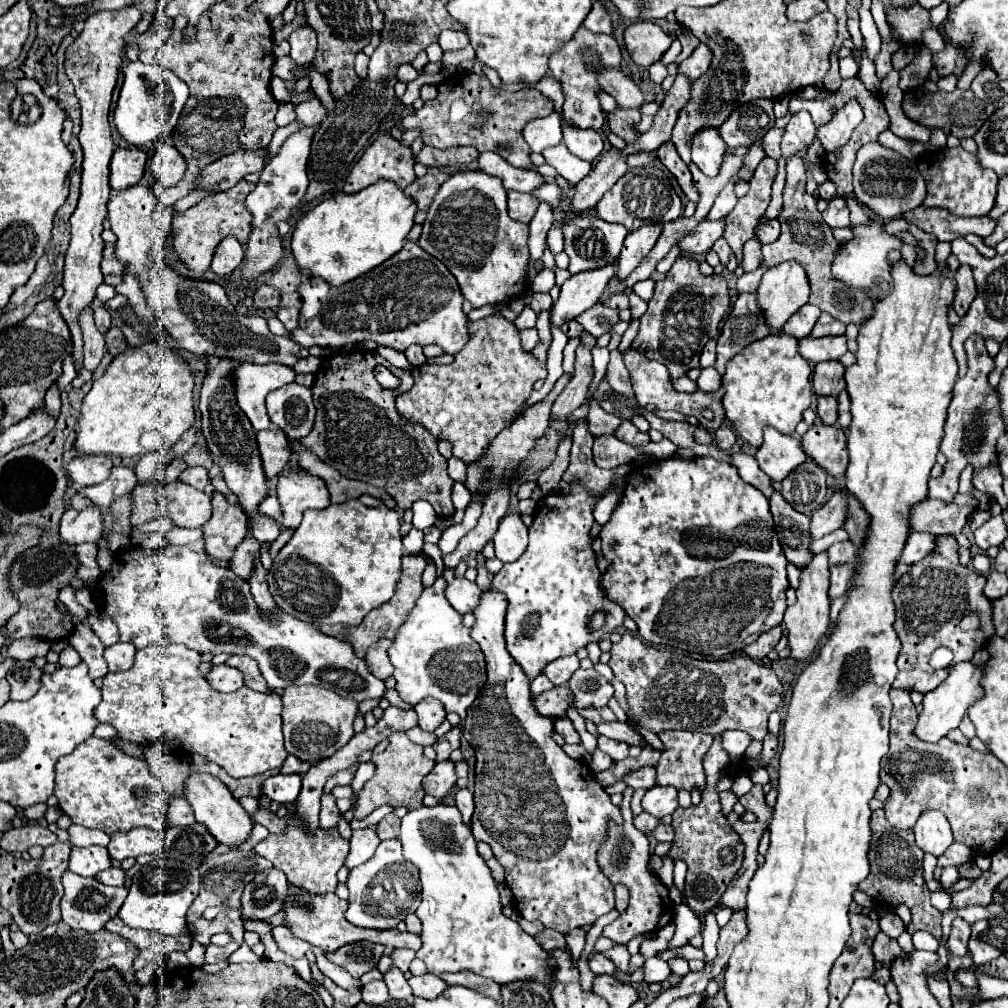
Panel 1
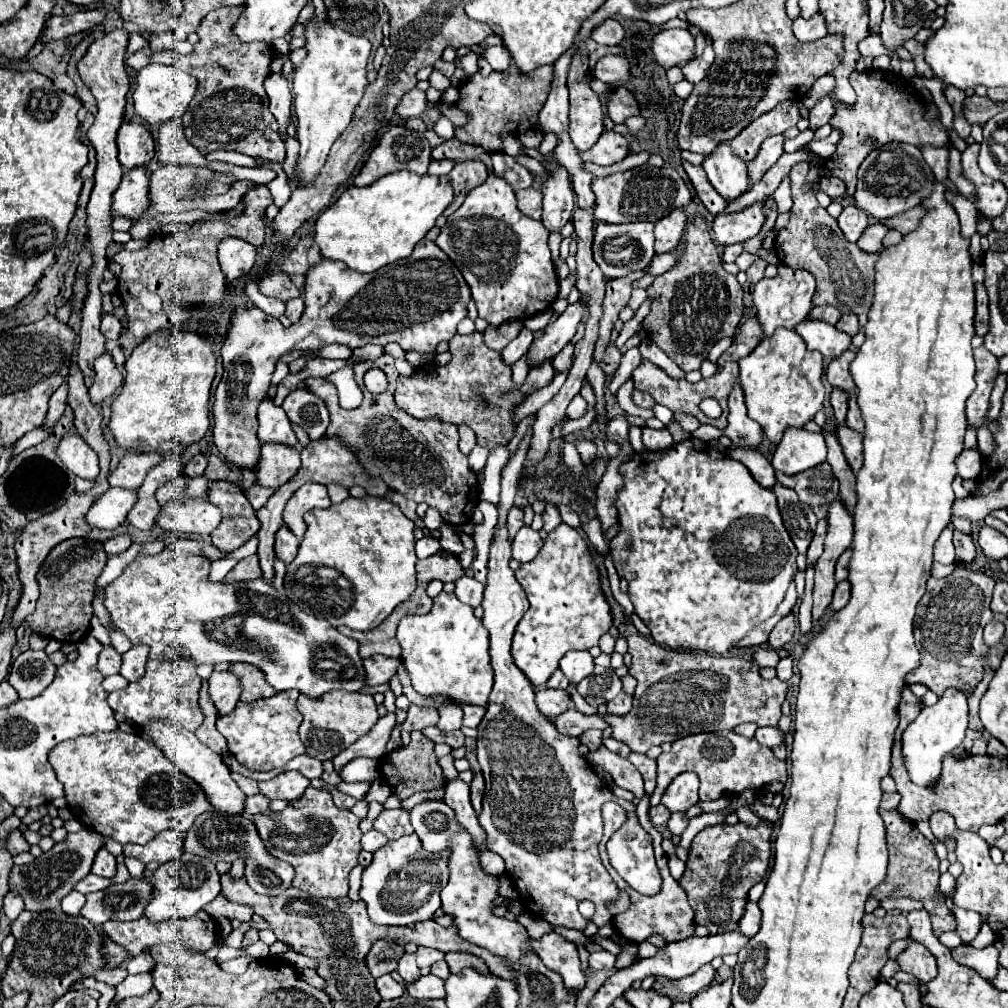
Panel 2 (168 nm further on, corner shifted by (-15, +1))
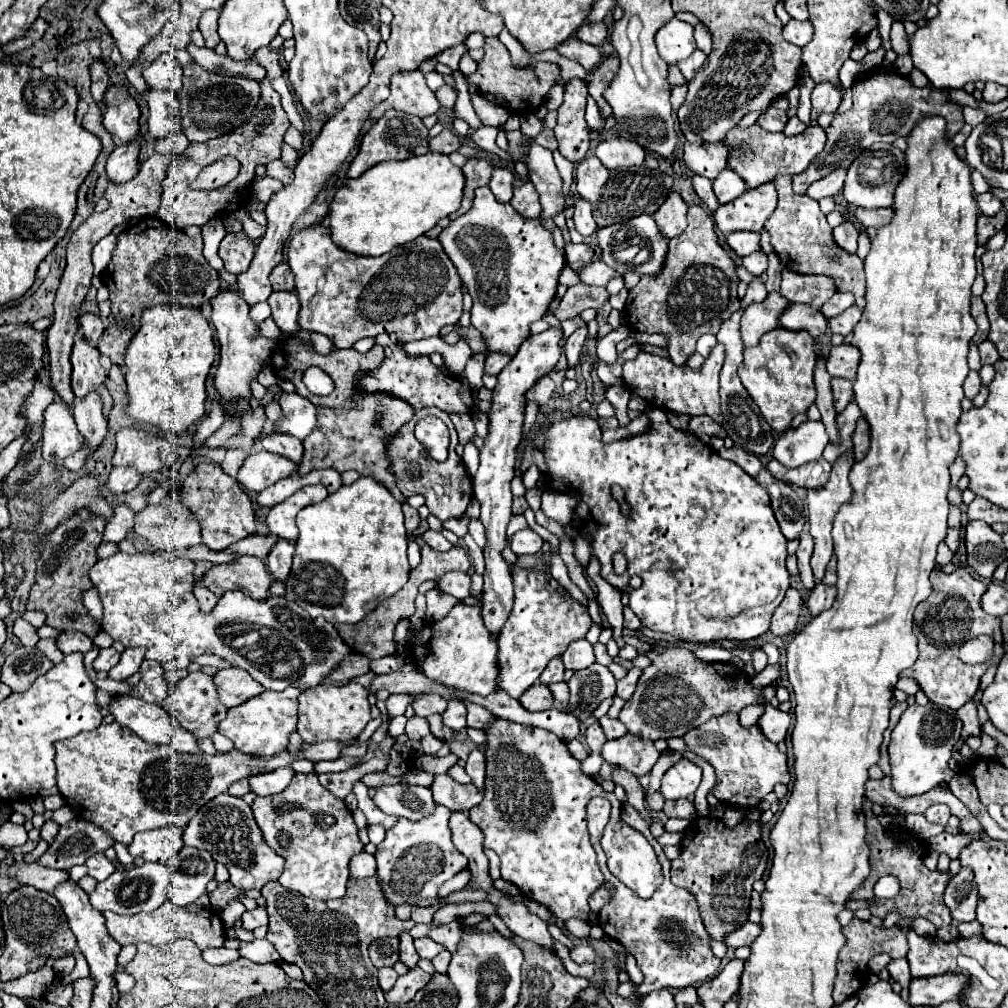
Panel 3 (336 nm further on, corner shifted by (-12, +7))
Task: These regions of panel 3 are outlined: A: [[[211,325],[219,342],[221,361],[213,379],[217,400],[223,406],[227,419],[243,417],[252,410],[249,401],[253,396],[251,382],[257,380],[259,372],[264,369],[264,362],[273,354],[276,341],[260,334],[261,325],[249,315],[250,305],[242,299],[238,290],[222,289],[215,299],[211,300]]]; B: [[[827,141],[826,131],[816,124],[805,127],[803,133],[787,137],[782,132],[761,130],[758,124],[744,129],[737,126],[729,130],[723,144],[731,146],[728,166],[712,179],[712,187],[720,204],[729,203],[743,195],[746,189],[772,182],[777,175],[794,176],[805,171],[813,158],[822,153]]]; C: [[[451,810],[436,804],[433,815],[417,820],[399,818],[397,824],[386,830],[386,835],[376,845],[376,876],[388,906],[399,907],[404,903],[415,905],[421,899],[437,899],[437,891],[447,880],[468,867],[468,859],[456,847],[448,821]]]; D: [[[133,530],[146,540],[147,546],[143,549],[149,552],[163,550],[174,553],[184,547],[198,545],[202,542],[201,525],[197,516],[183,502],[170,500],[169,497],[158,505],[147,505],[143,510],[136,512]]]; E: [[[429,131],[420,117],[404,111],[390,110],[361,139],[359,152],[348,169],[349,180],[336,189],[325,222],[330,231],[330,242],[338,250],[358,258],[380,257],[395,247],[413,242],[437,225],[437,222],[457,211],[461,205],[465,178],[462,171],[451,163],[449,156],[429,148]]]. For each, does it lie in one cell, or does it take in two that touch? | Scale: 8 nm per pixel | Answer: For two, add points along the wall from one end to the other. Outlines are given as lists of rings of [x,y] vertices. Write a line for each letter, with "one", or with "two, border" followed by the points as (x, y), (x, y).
A: one
B: two, border (728, 165), (739, 175), (748, 187)
C: one
D: one
E: two, border (429, 151), (409, 158), (378, 162), (357, 178), (349, 178)

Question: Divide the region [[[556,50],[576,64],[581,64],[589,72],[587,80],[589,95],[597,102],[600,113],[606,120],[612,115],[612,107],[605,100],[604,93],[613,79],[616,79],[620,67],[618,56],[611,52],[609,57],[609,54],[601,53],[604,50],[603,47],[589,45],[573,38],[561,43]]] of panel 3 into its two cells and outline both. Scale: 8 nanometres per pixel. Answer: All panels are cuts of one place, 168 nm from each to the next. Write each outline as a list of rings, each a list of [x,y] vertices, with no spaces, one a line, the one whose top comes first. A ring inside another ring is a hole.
[[[569,38],[569,40],[557,46],[556,50],[560,55],[572,59],[576,64],[581,64],[587,72],[596,70],[604,62],[606,53],[601,53],[603,47],[589,45],[578,39]]]
[[[613,52],[610,54],[611,57],[609,57],[609,54],[605,55],[604,62],[601,63],[601,66],[589,72],[587,80],[589,95],[597,102],[604,120],[612,115],[612,107],[605,100],[604,93],[609,88],[609,85],[611,85],[613,79],[616,79],[620,67],[618,56]]]

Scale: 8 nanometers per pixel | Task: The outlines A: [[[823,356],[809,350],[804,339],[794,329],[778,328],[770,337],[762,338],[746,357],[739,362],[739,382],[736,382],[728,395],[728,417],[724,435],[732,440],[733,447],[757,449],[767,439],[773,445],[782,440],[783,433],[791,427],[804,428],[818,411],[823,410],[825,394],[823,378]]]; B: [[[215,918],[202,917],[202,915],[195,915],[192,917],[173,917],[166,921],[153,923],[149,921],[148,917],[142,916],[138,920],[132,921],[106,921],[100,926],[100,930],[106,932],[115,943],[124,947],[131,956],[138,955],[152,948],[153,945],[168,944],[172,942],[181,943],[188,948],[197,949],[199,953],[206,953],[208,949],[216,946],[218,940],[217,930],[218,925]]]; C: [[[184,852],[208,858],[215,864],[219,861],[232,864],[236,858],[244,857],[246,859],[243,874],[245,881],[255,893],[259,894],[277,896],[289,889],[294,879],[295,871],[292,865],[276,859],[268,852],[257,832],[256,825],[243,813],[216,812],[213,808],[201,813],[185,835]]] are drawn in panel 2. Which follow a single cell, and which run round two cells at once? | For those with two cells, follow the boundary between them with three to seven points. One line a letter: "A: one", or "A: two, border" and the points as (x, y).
A: two, border (739, 382), (743, 390), (746, 413), (760, 426), (766, 438)
B: one
C: one

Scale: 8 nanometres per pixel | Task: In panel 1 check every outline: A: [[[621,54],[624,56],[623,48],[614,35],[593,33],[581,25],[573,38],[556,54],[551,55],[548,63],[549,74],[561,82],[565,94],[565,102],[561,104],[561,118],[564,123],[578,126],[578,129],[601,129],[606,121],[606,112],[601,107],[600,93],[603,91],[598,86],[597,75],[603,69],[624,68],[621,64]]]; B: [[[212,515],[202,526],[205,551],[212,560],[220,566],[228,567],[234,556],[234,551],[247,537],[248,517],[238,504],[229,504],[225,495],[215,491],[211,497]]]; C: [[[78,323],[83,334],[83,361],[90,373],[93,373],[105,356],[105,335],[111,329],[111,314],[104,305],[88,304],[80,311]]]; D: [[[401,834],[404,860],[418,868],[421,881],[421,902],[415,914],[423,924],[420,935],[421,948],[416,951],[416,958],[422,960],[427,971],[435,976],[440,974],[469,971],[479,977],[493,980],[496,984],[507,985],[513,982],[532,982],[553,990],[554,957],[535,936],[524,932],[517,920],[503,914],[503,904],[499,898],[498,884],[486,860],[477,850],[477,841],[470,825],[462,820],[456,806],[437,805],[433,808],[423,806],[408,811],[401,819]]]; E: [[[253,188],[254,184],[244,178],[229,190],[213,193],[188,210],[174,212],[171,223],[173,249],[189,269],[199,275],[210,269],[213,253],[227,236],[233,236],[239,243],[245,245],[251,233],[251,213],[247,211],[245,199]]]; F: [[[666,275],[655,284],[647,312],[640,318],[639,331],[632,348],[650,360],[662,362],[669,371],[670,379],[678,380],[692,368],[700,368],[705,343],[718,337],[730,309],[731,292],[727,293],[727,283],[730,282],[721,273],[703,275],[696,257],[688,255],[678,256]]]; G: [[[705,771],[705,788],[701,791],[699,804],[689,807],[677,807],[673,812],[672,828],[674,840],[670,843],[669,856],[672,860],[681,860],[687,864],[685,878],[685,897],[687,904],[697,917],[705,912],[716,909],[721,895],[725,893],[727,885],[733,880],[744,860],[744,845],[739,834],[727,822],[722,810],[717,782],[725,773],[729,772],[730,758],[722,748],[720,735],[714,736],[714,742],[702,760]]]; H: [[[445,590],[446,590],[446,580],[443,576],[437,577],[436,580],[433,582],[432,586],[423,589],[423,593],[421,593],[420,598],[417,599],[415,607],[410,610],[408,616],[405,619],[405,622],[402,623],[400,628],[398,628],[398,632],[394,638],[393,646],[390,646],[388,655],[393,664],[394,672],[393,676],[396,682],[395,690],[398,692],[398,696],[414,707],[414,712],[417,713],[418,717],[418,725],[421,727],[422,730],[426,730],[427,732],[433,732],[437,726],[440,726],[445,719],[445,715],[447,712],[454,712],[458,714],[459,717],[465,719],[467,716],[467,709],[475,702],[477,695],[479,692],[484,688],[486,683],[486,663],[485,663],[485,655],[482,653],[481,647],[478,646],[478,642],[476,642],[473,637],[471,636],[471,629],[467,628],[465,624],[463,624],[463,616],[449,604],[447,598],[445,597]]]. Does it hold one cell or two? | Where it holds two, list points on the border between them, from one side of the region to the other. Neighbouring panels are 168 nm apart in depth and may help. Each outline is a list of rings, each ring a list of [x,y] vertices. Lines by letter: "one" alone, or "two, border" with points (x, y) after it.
A: one
B: one
C: two, border (93, 304), (93, 324), (104, 336)
D: one
E: one
F: one
G: one
H: two, border (413, 706), (424, 697), (432, 696), (441, 703), (446, 712)

